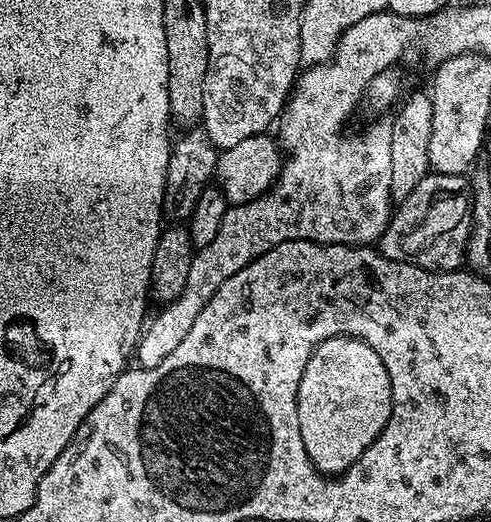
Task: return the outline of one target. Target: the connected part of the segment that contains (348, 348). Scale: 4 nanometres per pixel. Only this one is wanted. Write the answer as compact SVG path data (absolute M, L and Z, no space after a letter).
M329 337L313 352L313 356L309 358L309 363L305 366L305 372L301 376L301 384L298 385L298 427L301 429L301 438L305 443L306 451L312 464L317 467L319 473L324 476L338 476L349 469L361 455L367 451L369 444L376 439L383 430L385 424L388 423L389 416L392 415L392 385L389 384L389 374L385 370L385 366L381 363L381 358L374 352L373 348L365 344L359 338L351 337Z

